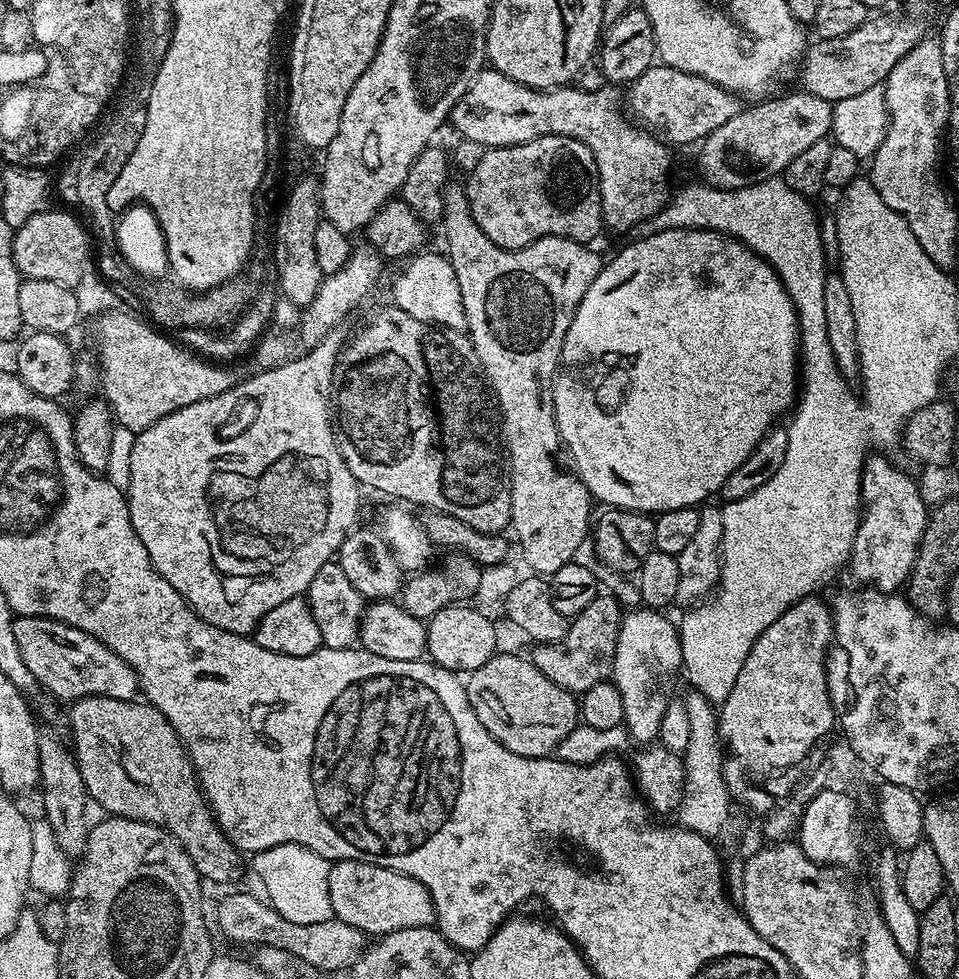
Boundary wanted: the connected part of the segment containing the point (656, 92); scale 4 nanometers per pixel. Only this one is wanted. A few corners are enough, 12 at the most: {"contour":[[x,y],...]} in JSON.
{"contour":[[659,62],[626,92],[669,146],[702,142],[741,97]]}

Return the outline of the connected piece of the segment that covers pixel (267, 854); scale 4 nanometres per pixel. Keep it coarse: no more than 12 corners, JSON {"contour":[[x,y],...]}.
{"contour":[[301,844],[255,853],[267,899],[290,922],[326,922],[330,870]]}

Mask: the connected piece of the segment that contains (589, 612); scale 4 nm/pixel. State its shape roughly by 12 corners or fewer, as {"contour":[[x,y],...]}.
{"contour":[[601,594],[530,659],[579,694],[609,679],[622,605]]}

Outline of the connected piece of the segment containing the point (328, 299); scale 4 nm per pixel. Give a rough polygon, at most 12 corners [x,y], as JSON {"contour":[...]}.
{"contour":[[353,247],[303,309],[305,349],[345,323],[375,286],[382,257]]}

